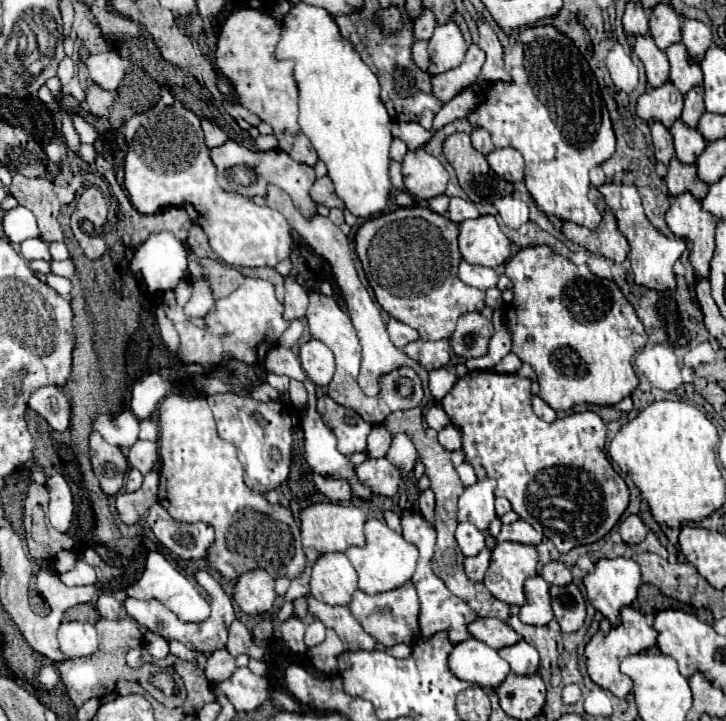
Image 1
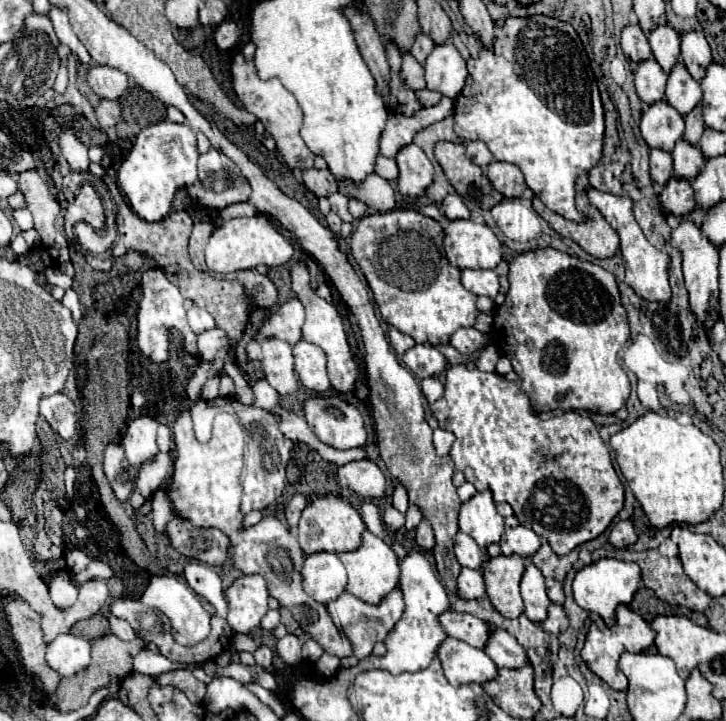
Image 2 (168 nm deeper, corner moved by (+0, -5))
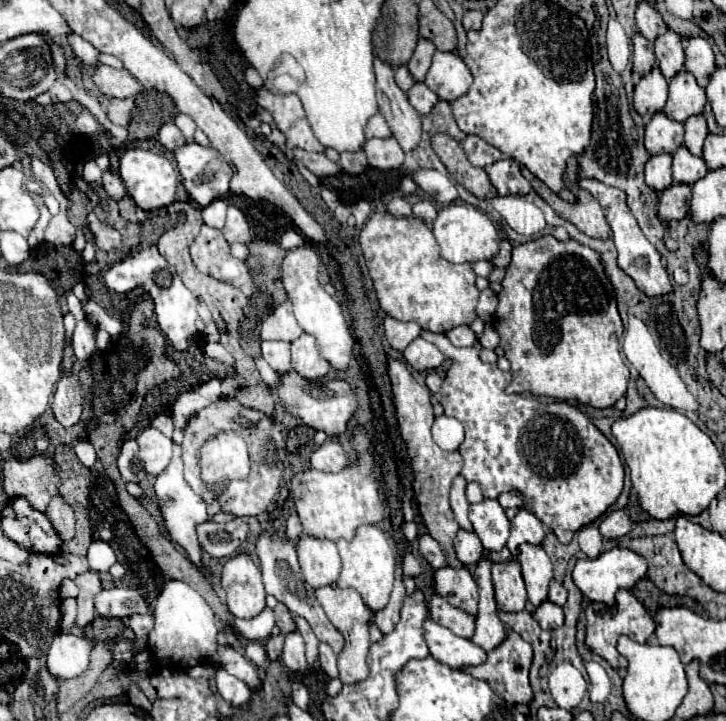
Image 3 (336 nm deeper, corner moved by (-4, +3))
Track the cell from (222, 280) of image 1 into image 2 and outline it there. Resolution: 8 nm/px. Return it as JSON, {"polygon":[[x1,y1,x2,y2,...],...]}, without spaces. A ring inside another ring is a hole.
{"polygon":[[103,177,107,189,111,191,115,203,117,203,117,229,119,229,119,243,125,247,125,251,137,251,137,253,149,253,157,265,163,269,163,273,167,275,167,279,179,287,181,295,197,301,201,307,205,307,217,321,217,327,225,329,233,339,239,339,243,335,245,323,245,309,247,305,241,299,243,293,243,285,239,281,227,281,227,279,217,279,205,271,199,271,187,253,187,241,191,235,191,227,193,227,193,219,189,217,187,211,175,211,169,217,157,221,157,223,147,223,145,219,139,219,125,203,125,197,121,193,121,189,117,187,117,183,111,177]]}

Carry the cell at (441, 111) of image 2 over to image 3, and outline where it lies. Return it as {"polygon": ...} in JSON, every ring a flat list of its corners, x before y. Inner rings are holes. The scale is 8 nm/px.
{"polygon":[[373,115,369,121,367,121,367,127,365,127,365,139,371,139,371,137,389,137,391,135,391,129,387,127,387,121,383,119,383,115]]}

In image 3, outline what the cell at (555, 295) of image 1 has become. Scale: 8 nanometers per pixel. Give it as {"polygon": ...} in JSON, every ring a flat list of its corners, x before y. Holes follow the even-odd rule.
{"polygon":[[543,235,543,237,535,239,535,241,515,245,513,247,513,259,511,259,507,271,505,271,505,277,501,281,501,291,497,293,497,297,499,297,499,305,497,305,497,311,495,311,495,317,493,317,493,327,497,329,497,333,501,337,499,345,503,347,505,357,511,363,511,375,513,375,513,379,507,385,505,391,509,391,509,393,547,395,547,397,555,397,555,399,561,399,561,401,579,401,579,403,591,405,591,407,613,407,613,403,619,397,625,395,629,369,627,369,627,365,625,365,625,361,621,359,621,353,619,353,619,337,623,333,623,323,621,323,621,317,617,313,613,285,611,285,611,281,607,279,607,275,603,271,603,265,601,265,601,259,599,259,597,251,593,251,591,247,581,245,575,239,559,241,553,235]]}

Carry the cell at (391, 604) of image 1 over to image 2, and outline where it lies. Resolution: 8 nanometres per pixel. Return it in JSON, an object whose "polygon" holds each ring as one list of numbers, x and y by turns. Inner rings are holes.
{"polygon":[[393,589,379,605,369,605,369,603,363,603,361,599,353,597,351,593,343,593,337,601,331,601,327,605,329,613,331,613,331,619,335,621,337,625,337,619,339,619,339,625,343,627,343,633,349,637,349,641,353,643,353,655,363,659,367,655,371,655,373,651,373,645,377,641,385,641,389,631,395,627,395,623,401,619,403,611,405,611,405,603,403,603,403,593,397,589]]}

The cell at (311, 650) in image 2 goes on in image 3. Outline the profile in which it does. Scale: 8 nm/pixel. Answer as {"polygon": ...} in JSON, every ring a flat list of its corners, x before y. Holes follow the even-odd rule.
{"polygon":[[325,643,319,644,319,666,331,679,338,677,337,656]]}

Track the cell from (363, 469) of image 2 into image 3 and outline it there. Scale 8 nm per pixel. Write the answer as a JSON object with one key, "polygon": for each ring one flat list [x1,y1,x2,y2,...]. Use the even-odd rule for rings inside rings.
{"polygon":[[325,441,309,457,309,463,313,469,331,471,331,473,337,473,343,467,347,467,347,461,349,461,349,457,337,441]]}

